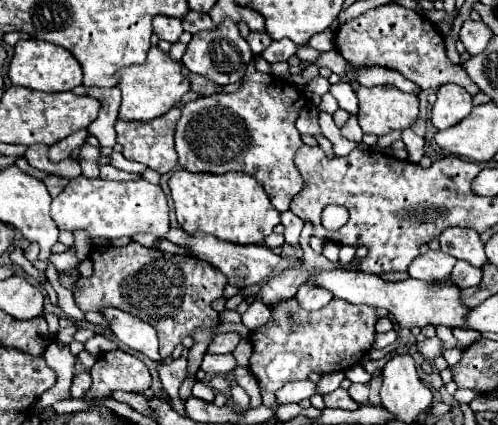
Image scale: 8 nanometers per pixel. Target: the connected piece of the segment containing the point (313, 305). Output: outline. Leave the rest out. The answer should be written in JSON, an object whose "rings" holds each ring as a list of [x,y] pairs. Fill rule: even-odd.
{"rings":[[[304,284],[304,286],[300,286],[296,298],[298,298],[300,306],[306,306],[306,310],[318,310],[332,300],[332,294],[320,286]]]}

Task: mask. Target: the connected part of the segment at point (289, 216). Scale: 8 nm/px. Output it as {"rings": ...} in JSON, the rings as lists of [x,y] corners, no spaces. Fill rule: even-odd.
{"rings":[[[290,210],[284,212],[284,214],[280,214],[280,216],[282,216],[282,224],[284,224],[284,228],[286,228],[286,232],[284,232],[286,242],[288,242],[288,244],[298,244],[298,236],[300,236],[300,232],[302,232],[304,222],[302,222],[296,214],[292,214]]]}

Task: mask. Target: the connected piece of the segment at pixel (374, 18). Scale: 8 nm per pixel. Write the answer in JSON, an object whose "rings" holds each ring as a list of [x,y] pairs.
{"rings":[[[396,2],[372,8],[362,16],[342,24],[336,32],[336,48],[344,60],[354,66],[382,66],[400,72],[410,82],[418,84],[426,92],[436,92],[442,84],[458,84],[468,90],[468,94],[478,94],[480,88],[470,80],[462,66],[454,66],[446,58],[444,38],[424,16],[408,10]]]}

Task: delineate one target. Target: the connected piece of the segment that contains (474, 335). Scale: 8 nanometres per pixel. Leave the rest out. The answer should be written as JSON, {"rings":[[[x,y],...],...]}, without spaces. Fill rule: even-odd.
{"rings":[[[456,328],[452,331],[455,338],[462,343],[463,348],[467,348],[470,344],[473,344],[482,338],[482,334],[474,330],[463,330]]]}

